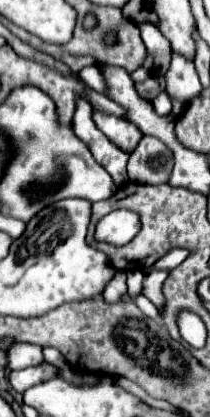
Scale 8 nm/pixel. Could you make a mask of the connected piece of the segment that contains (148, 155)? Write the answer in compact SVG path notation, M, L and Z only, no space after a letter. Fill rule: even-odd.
M145 136L129 156L127 174L137 184L165 184L173 170L171 150L155 136Z

